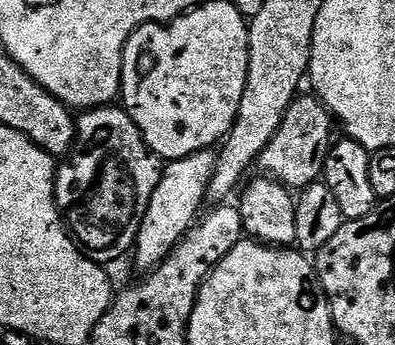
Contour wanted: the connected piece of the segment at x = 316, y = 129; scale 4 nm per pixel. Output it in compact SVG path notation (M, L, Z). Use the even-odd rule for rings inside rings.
M314 96L303 97L296 97L295 103L287 109L285 120L281 120L281 128L277 128L277 136L269 140L257 163L264 175L282 182L288 188L302 188L310 182L320 181L327 151L333 145L333 119L327 105Z

